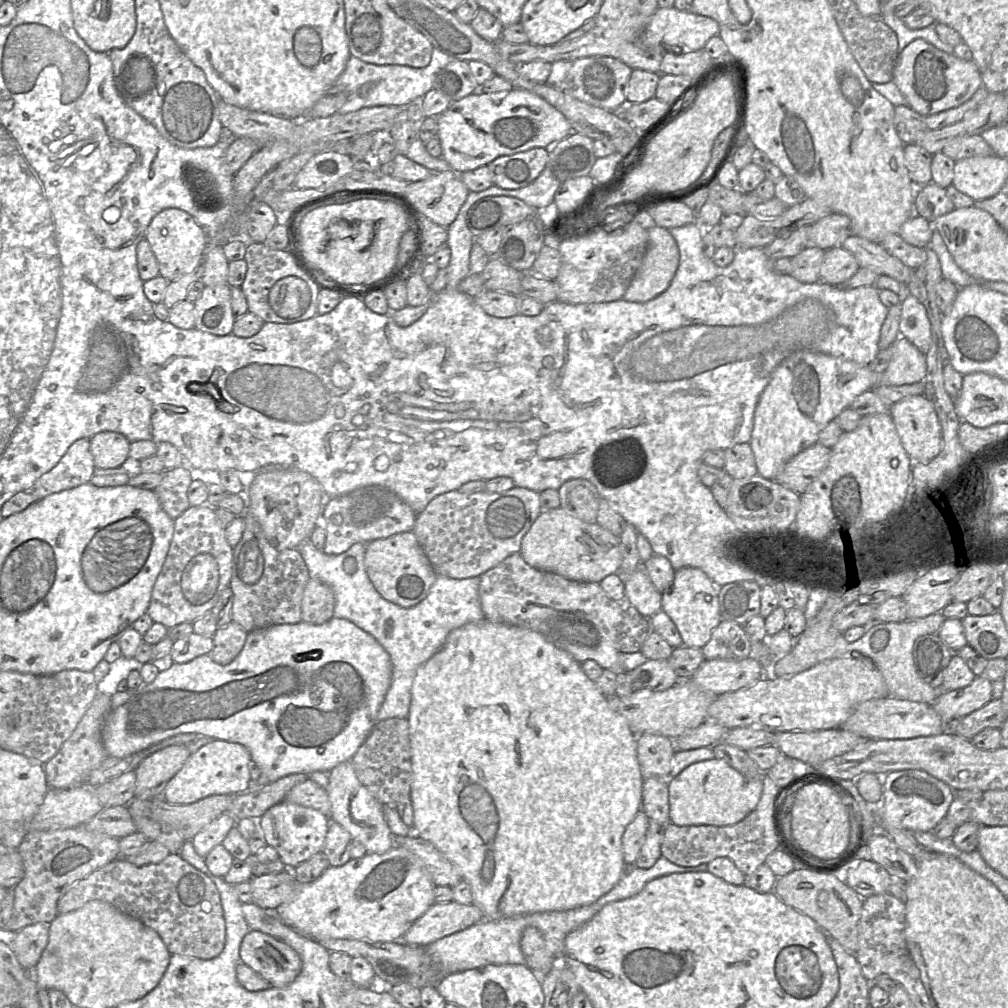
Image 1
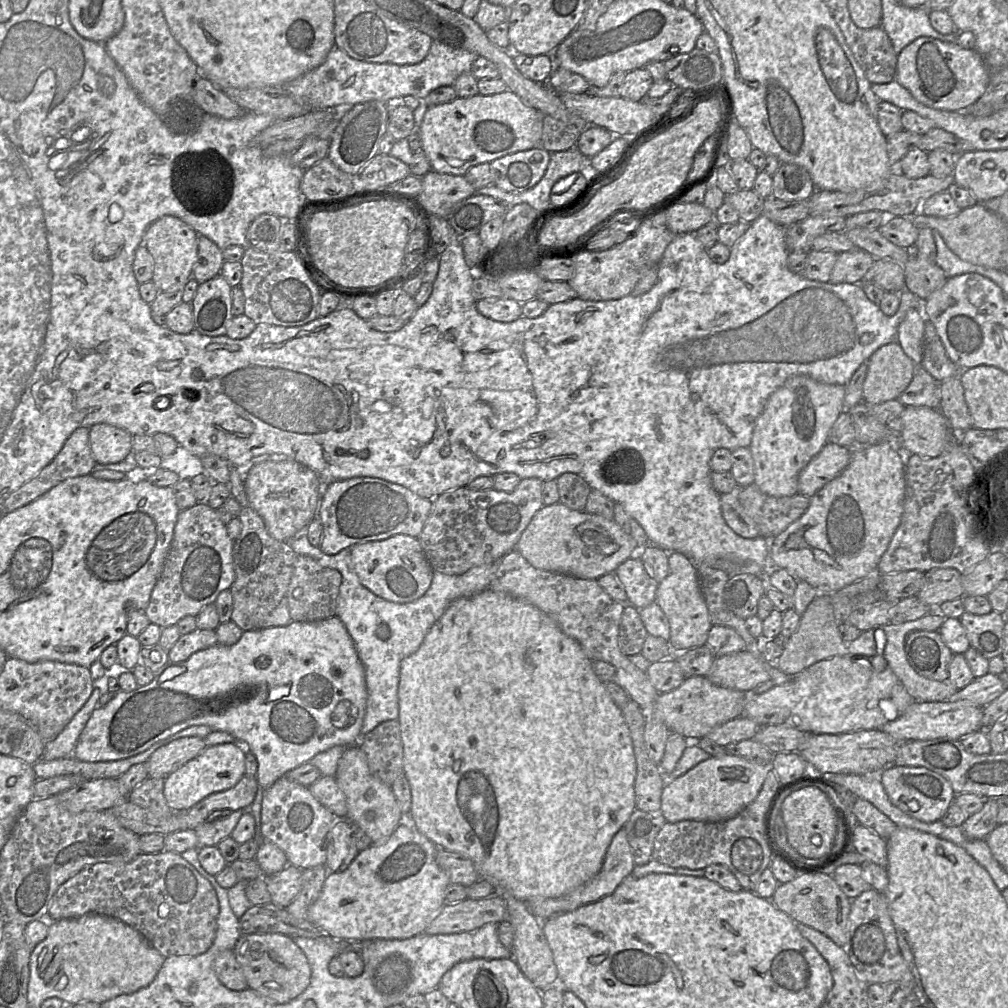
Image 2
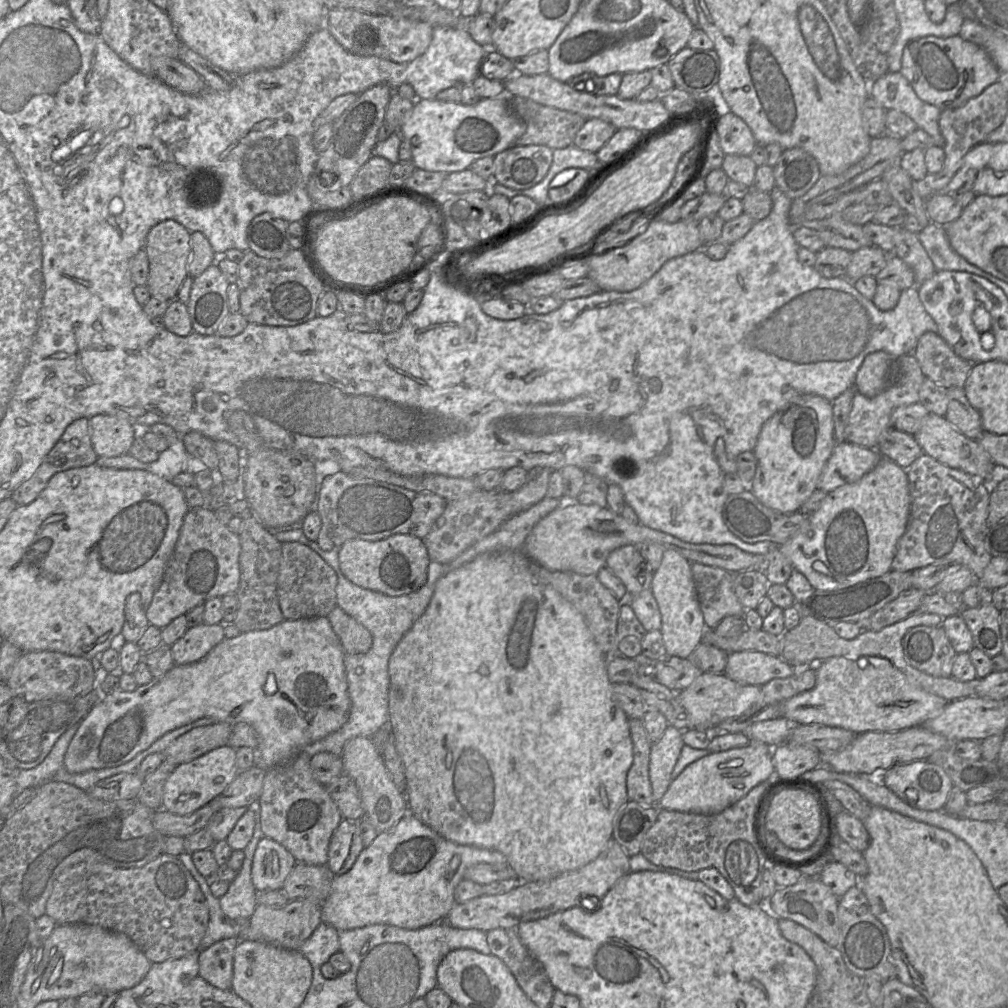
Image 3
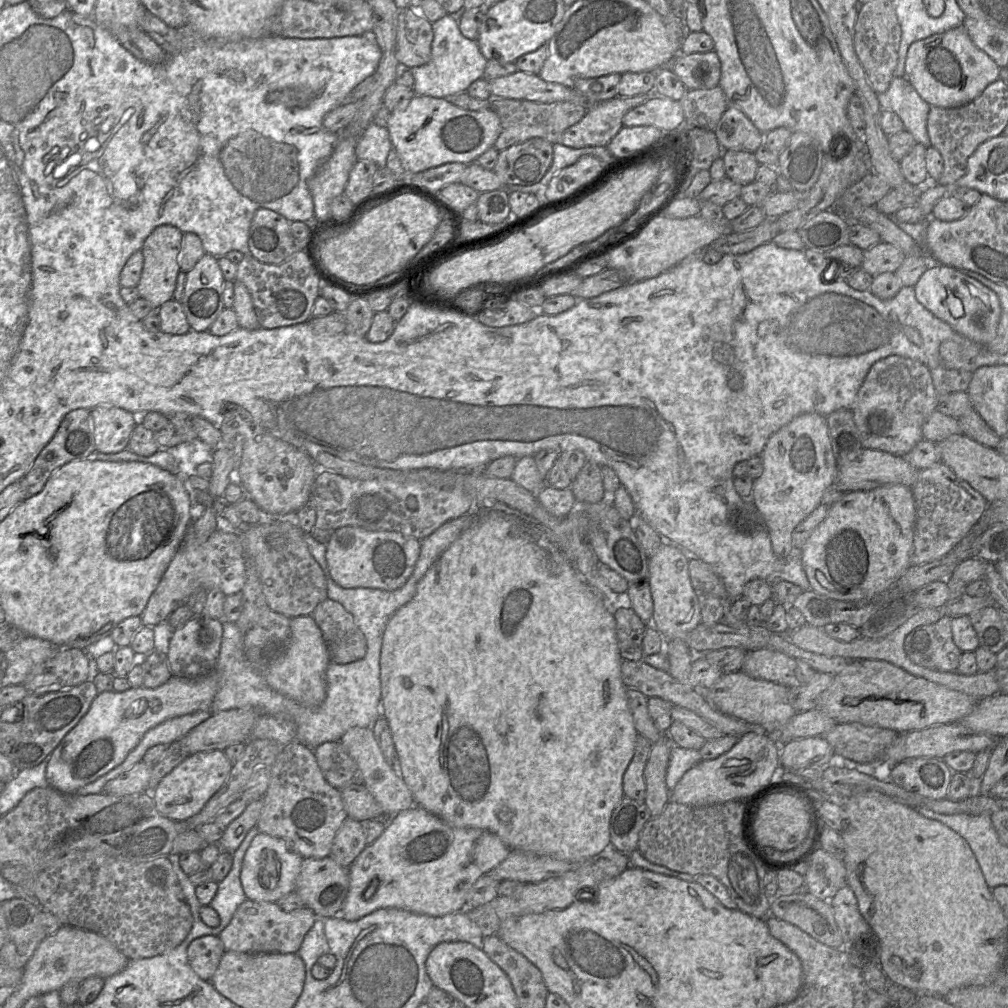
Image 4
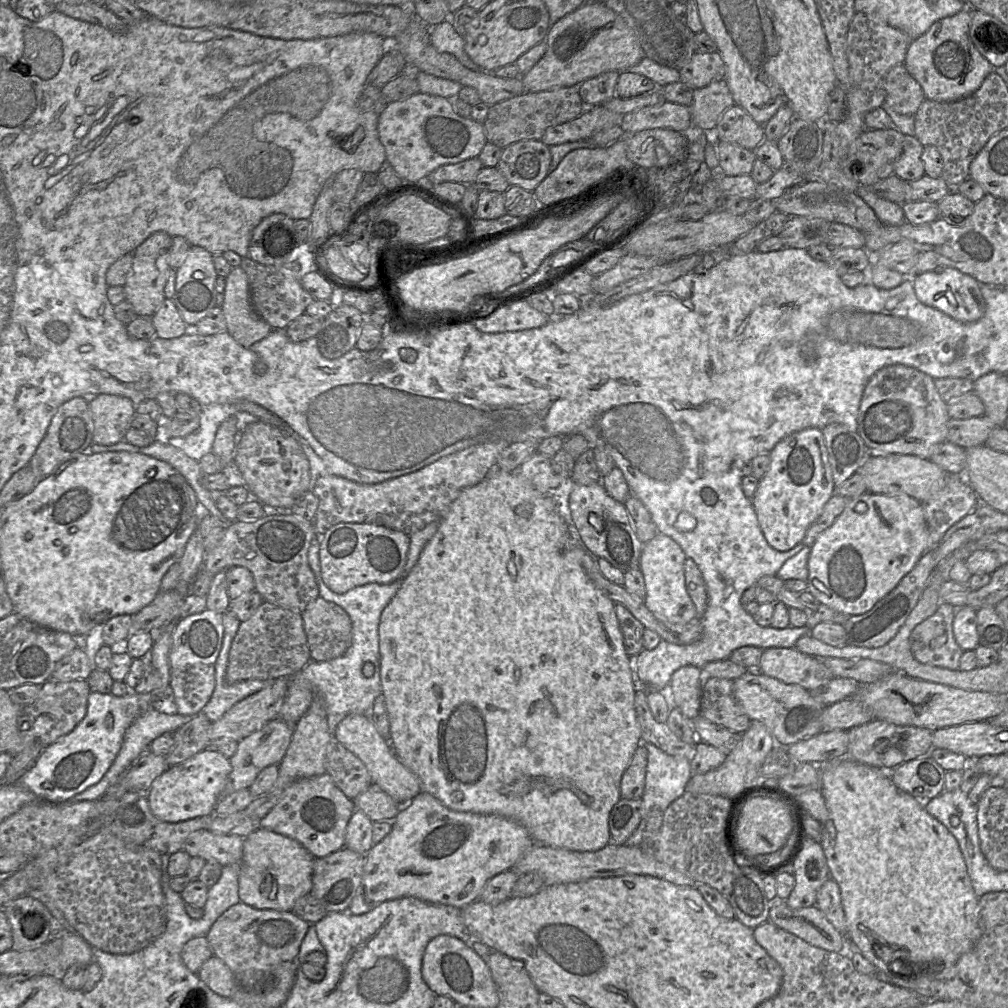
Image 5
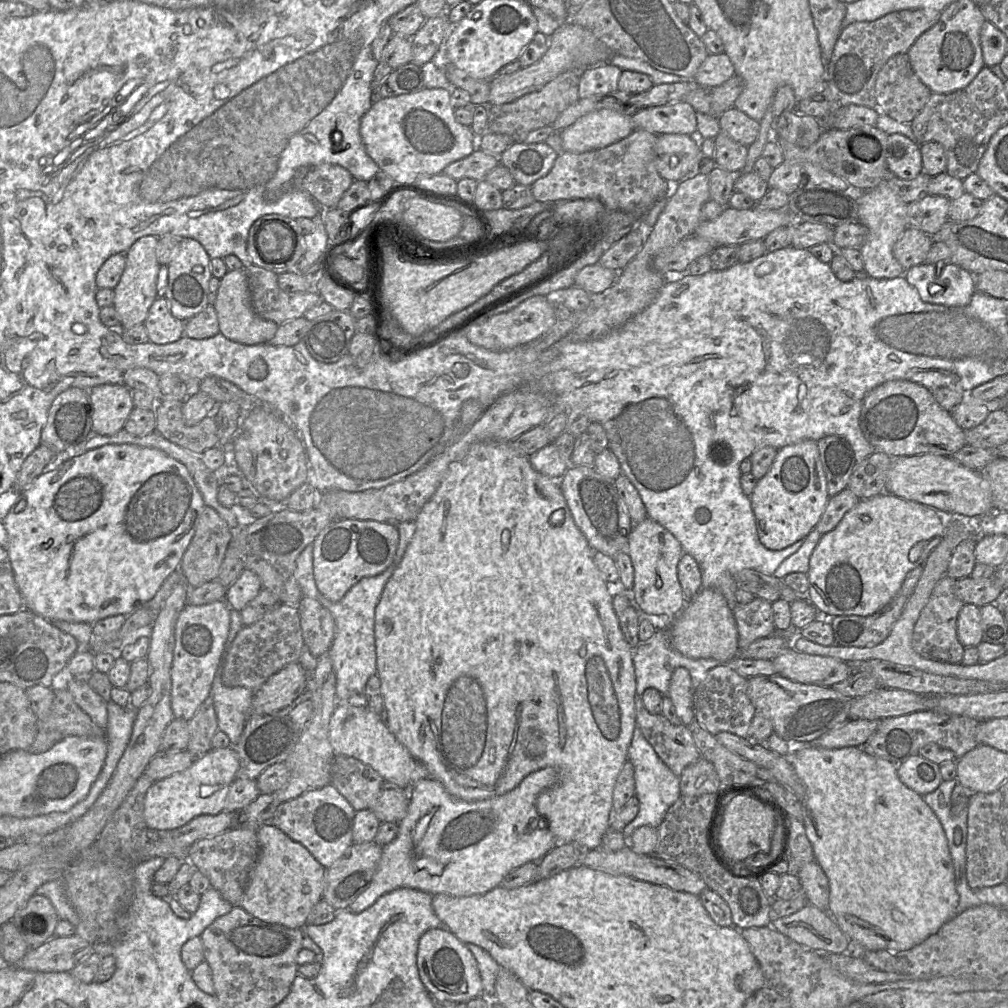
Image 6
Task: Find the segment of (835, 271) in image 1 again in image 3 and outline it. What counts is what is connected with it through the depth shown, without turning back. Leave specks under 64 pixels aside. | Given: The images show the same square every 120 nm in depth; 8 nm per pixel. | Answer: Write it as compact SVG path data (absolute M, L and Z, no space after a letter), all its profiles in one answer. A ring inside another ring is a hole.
M876 246L862 247L852 252L845 277L851 282L863 276L875 277L886 266L889 255Z

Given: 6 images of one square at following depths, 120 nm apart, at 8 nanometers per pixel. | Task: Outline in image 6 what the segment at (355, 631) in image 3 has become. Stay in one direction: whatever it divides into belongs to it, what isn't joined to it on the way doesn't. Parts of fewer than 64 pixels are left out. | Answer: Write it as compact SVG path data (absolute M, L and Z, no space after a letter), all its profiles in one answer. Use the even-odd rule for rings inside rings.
M303 596L298 613L304 645L318 658L328 653L335 637L335 619L332 613L316 599Z

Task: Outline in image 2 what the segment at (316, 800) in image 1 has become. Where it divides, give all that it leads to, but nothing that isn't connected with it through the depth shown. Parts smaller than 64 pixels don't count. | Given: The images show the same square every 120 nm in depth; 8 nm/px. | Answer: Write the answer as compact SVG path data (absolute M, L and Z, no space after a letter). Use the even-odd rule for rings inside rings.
M320 776L309 786L313 796L337 819L346 819L348 806L343 791L337 784L335 776Z

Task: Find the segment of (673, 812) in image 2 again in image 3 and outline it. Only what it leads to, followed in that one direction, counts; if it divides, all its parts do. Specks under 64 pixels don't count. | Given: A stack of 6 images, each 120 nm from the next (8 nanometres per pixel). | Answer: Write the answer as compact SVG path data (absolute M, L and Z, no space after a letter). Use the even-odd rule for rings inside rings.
M751 741L742 748L710 753L688 765L670 783L664 796L657 803L659 809L685 813L718 814L745 797L753 788L773 778L775 768L773 748Z

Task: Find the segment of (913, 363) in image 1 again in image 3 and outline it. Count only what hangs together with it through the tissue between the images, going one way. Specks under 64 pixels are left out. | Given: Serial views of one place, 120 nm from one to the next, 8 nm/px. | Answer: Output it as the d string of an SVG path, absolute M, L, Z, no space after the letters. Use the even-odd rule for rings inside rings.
M884 351L868 354L856 374L856 392L868 398L881 393L888 385L892 360L893 357Z

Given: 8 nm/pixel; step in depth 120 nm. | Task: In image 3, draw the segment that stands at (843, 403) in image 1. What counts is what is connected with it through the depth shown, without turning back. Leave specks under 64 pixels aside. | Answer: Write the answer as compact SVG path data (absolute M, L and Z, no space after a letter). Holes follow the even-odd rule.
M818 395L798 397L763 424L752 451L757 467L749 489L768 508L784 514L797 512L817 489L834 446L832 402Z

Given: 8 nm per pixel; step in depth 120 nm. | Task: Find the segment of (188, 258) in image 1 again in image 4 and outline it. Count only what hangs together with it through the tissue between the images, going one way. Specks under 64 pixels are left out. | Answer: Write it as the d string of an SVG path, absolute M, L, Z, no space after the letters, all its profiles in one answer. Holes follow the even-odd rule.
M159 225L145 238L140 251L143 254L143 268L136 286L140 298L150 302L154 308L161 307L173 299L177 275L180 272L178 254L182 246L183 232L173 225Z

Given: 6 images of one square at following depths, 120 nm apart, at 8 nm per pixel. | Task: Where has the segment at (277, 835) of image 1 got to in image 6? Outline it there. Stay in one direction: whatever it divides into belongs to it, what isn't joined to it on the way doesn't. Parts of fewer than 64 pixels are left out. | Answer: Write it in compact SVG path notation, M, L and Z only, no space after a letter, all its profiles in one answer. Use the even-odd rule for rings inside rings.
M329 783L279 804L270 822L290 839L303 845L315 860L327 869L353 843L352 826L355 812L349 802Z

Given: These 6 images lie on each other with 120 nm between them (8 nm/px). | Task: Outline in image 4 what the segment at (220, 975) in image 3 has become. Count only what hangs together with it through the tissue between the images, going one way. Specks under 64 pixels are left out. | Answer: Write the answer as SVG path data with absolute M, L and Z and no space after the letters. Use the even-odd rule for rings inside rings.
M206 935L194 939L187 948L188 963L203 980L211 981L226 952L218 936Z

